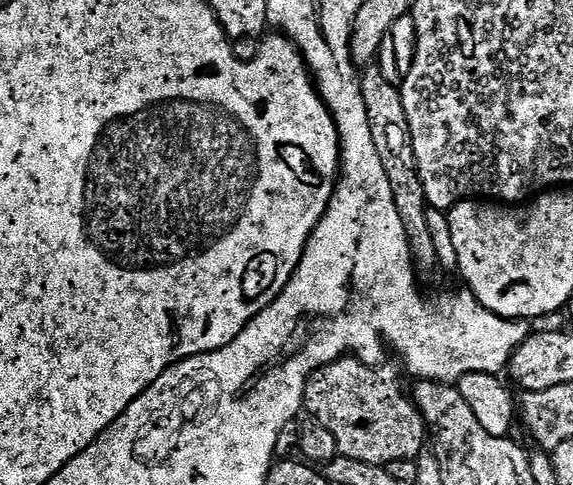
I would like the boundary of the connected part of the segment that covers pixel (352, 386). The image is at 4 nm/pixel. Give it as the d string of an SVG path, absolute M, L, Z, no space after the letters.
M343 358L327 364L326 367L314 372L306 381L305 411L311 412L313 419L332 438L336 438L336 446L341 455L352 458L356 462L388 465L401 460L418 460L422 447L428 444L428 429L417 404L402 389L402 380L398 372L389 362L381 366L367 364L362 358Z

